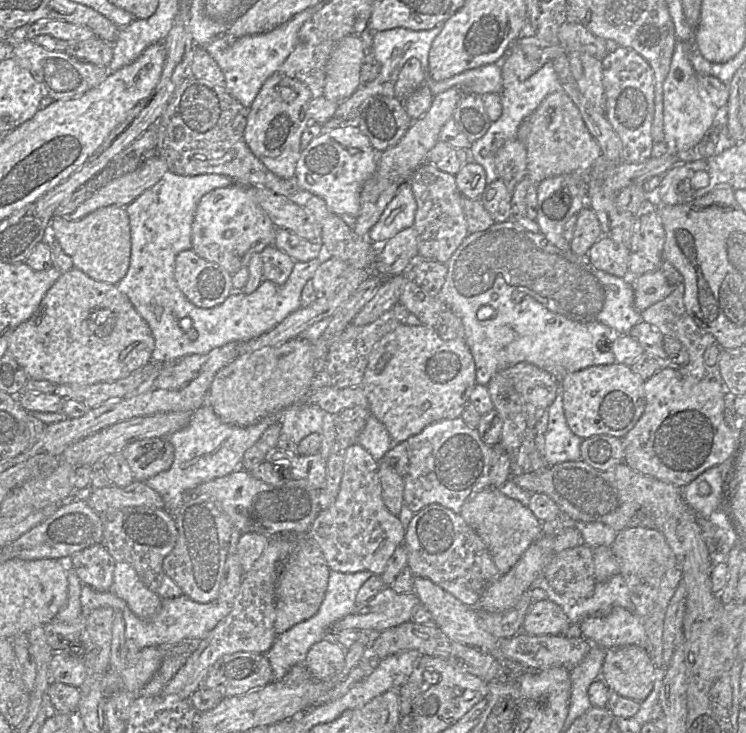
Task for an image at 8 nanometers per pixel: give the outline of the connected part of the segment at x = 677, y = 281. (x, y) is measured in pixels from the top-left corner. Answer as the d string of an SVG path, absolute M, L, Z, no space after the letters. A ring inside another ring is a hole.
M664 259L662 260L660 270L665 274L669 283L673 286L673 291L666 298L642 310L641 319L655 327L664 336L673 337L686 347L689 354L689 361L684 366L677 367L681 374L694 377L696 379L706 378L708 374L706 372L703 355L705 350L709 346L716 344L717 341L712 334L705 332L698 327L687 313L684 305L685 287L683 278L679 274L678 270L670 262Z

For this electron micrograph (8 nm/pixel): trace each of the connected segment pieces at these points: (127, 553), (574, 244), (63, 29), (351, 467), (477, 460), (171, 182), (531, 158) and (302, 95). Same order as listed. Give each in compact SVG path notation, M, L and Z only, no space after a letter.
M146 506L109 509L99 514L103 523L102 544L115 561L128 562L144 585L161 599L183 595L181 588L162 568L163 559L171 552L178 537L173 515L164 509Z
M586 204L577 214L570 250L579 255L587 255L592 245L602 236L600 222L595 212Z
M39 19L29 25L27 39L46 34L54 38L70 41L84 41L96 37L88 27L58 19Z
M361 445L347 446L337 497L331 506L319 512L309 530L311 537L319 545L330 570L342 573L370 571L374 575L381 575L395 549L403 544L405 530L399 517L391 514L383 502L378 462Z
M461 417L444 419L425 427L420 433L407 439L409 464L403 477L403 500L415 514L430 504L440 504L455 513L460 513L464 502L475 493L489 487L493 447L485 444L476 429L466 425Z
M168 170L152 187L145 190L134 201L125 206L129 217L131 252L129 267L125 276L116 284L149 326L154 348L151 361L166 363L187 355L206 354L214 348L230 342L247 342L270 331L289 314L301 307L301 292L305 283L312 279L317 267L330 258L322 247L320 254L307 262L295 261L293 269L283 285L263 280L250 294L232 291L219 305L212 308L199 308L188 301L177 286L174 278L175 258L183 250L191 249L191 231L195 211L200 199L208 192L235 184L228 176L220 174L180 175Z
M562 89L548 95L529 119L527 176L532 183L538 184L544 179L571 173L587 174L588 181L588 172L602 153L571 98Z
M276 71L264 82L249 107L244 140L252 153L278 177L288 179L295 174L301 152L300 138L310 122L307 108L311 98L303 82Z

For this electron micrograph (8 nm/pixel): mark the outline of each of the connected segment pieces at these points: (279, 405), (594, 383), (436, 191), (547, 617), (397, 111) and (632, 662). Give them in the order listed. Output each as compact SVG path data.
M295 337L276 347L237 356L211 382L207 403L224 423L246 427L303 399L314 376L314 345Z
M620 363L590 366L565 375L560 381L567 425L581 439L605 434L624 437L645 409L644 380Z
M426 161L410 175L409 182L417 204L413 227L417 232L419 259L445 264L469 234L455 175L443 172Z
M550 600L534 601L528 608L522 626L532 636L564 635L572 627L560 606Z
M383 95L368 97L356 120L356 125L378 153L394 146L411 123L403 102Z
M626 645L607 651L601 679L610 691L641 703L653 689L655 666L646 649Z

